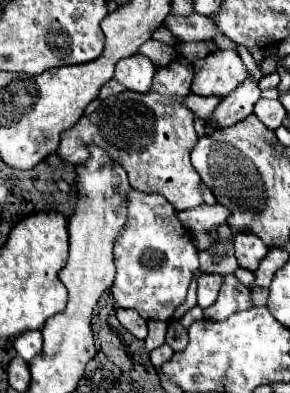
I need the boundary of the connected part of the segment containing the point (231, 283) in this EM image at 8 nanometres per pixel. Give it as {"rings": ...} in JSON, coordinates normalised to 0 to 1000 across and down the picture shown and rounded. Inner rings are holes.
{"rings":[[[786,697],[772,702],[772,723],[759,733],[745,768],[703,789],[703,809],[710,814],[779,814],[807,794],[855,789],[855,784],[869,784],[862,733],[828,723],[807,697]]]}

